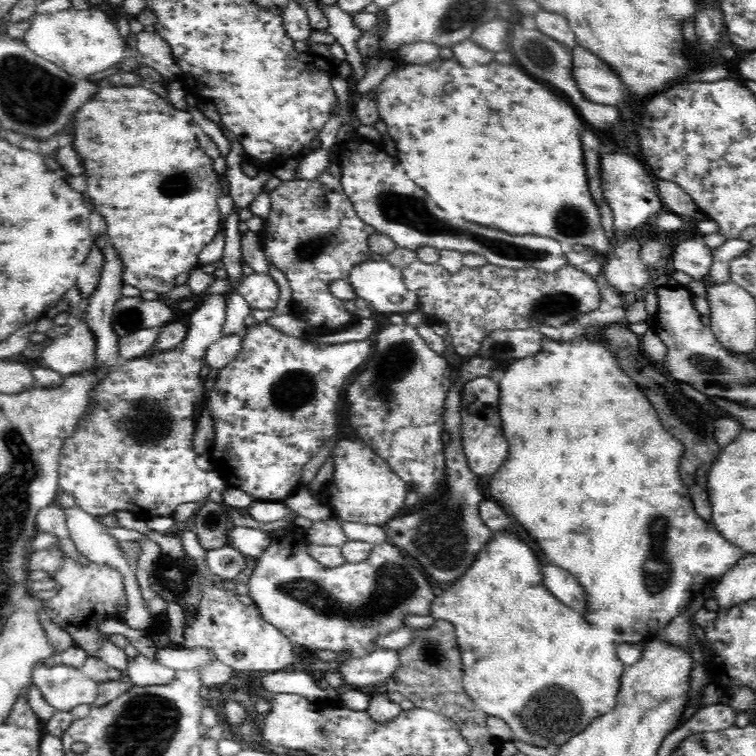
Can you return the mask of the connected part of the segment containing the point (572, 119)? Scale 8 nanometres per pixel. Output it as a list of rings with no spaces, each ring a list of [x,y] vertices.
[[[438,58],[430,64],[410,64],[399,61],[380,84],[369,92],[378,105],[380,120],[386,124],[388,134],[396,142],[398,161],[410,174],[410,178],[418,186],[424,188],[424,191],[430,194],[430,198],[434,198],[434,204],[438,204],[442,210],[478,225],[498,228],[498,231],[505,231],[512,236],[538,235],[538,237],[554,239],[562,245],[564,252],[572,250],[576,244],[581,244],[586,248],[591,246],[597,254],[602,255],[613,250],[611,240],[605,236],[598,205],[594,203],[592,193],[588,190],[586,164],[584,164],[584,152],[582,152],[582,140],[580,140],[580,130],[584,128],[584,124],[580,120],[580,114],[574,110],[572,104],[564,102],[562,98],[552,94],[548,88],[534,82],[530,76],[526,76],[516,66],[490,62],[490,64],[478,64],[474,68],[464,68],[454,58],[446,60]]]

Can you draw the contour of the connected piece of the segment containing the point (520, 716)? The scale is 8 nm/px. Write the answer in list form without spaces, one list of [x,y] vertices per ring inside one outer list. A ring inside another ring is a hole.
[[[508,531],[495,533],[478,554],[474,566],[458,582],[452,582],[450,590],[435,596],[430,614],[454,624],[462,653],[463,689],[478,709],[504,721],[515,741],[548,748],[552,744],[562,746],[568,738],[616,707],[626,664],[619,661],[614,642],[605,640],[582,614],[570,610],[548,592],[543,585],[542,563],[539,554],[521,539]]]

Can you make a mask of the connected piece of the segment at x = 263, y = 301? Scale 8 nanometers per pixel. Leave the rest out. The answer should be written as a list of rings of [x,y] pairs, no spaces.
[[[254,271],[244,276],[238,292],[254,310],[273,310],[280,300],[280,288],[270,273]]]

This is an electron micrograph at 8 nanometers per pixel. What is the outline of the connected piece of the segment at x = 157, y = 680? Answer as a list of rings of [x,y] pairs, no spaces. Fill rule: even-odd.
[[[139,653],[128,662],[126,672],[132,684],[144,686],[146,684],[170,684],[176,680],[176,671],[168,668],[158,661],[152,661]]]

